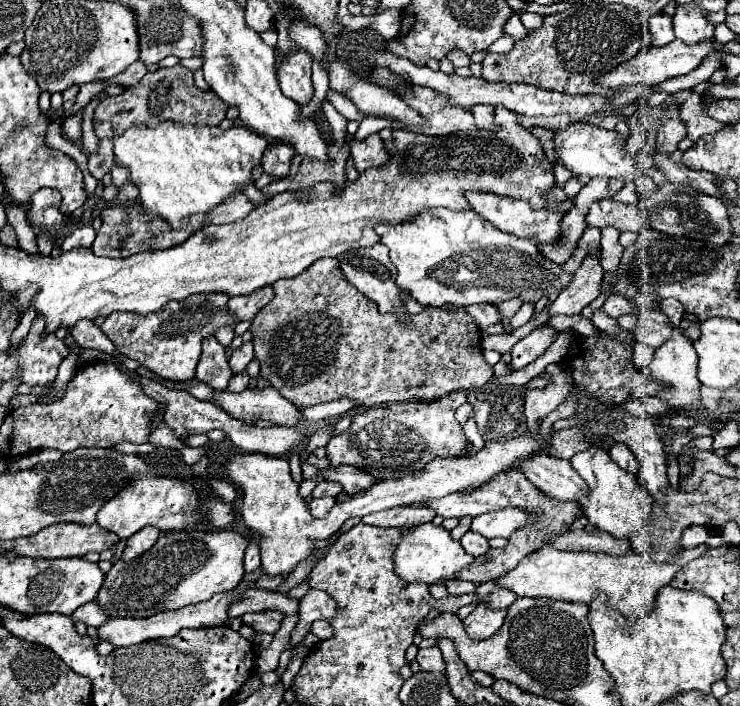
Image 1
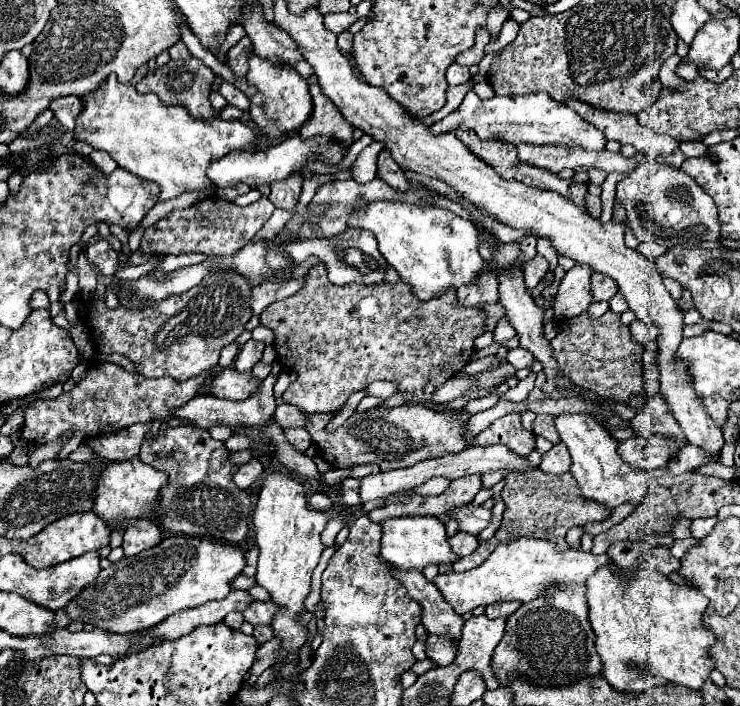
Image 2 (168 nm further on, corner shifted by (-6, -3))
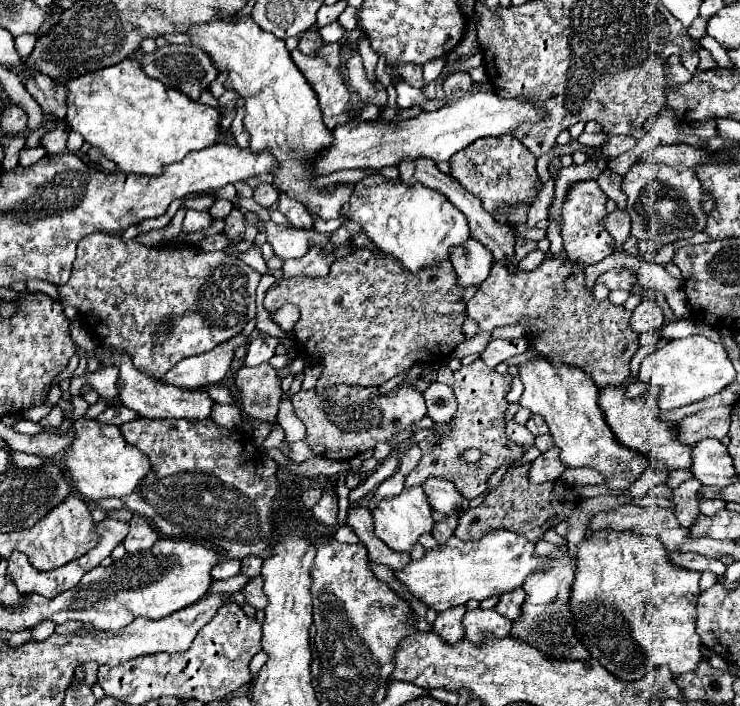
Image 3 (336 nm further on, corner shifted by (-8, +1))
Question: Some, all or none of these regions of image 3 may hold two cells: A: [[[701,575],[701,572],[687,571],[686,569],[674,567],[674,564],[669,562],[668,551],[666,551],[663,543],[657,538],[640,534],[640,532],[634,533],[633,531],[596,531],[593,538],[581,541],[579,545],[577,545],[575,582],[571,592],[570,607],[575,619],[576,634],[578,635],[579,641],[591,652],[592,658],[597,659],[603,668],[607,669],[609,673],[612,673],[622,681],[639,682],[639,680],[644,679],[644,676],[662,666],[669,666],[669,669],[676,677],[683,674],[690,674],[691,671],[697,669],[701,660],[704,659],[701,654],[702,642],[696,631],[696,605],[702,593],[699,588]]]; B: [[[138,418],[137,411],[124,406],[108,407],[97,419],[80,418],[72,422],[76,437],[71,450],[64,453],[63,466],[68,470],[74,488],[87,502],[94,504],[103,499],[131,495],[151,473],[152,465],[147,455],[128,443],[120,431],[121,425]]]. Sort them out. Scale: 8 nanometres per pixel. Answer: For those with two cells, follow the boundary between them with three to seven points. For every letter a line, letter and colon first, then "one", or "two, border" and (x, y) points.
A: one
B: two, border (94, 419), (102, 423), (115, 424), (119, 427)

